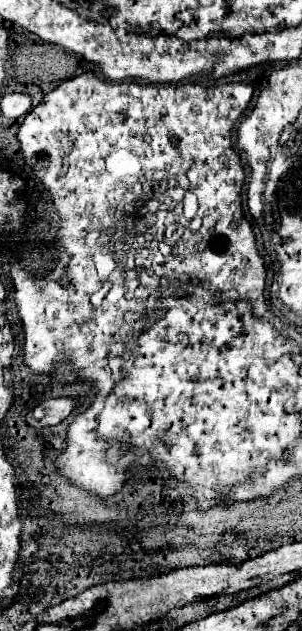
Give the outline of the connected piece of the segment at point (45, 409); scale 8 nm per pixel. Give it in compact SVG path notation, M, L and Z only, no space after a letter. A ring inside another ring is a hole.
M45 399L33 411L27 413L27 423L35 429L43 429L49 425L61 423L75 407L75 399Z

